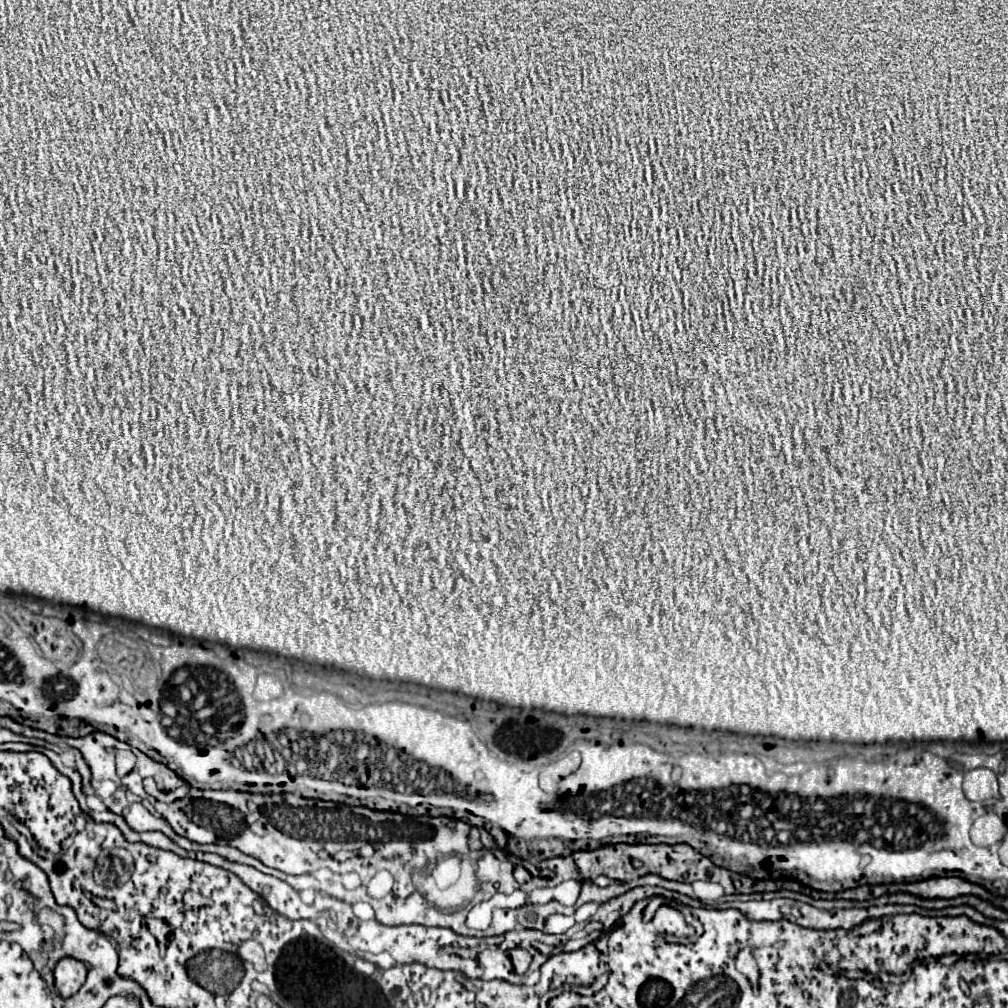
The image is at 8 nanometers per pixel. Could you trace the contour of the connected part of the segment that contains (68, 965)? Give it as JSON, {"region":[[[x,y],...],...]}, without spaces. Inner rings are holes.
{"region":[[[63,958],[55,966],[55,986],[63,998],[69,998],[77,994],[77,990],[83,986],[87,978],[87,966],[81,960],[73,958]]]}

